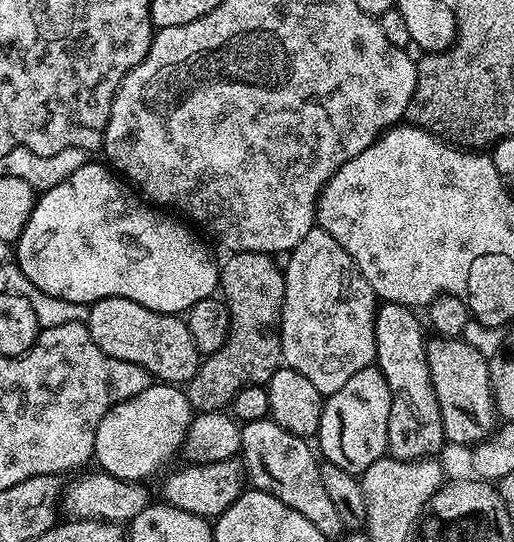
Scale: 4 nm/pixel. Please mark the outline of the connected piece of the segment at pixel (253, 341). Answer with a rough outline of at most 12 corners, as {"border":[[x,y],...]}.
{"border":[[231,253],[219,271],[227,342],[186,382],[200,413],[283,365],[283,269]]}

